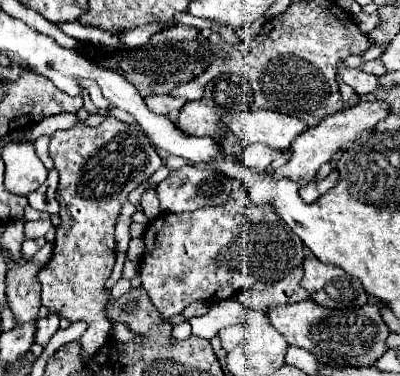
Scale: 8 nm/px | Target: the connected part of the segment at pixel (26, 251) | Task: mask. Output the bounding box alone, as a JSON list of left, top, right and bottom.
[22,237,46,259]

